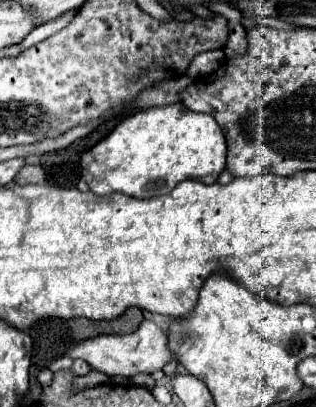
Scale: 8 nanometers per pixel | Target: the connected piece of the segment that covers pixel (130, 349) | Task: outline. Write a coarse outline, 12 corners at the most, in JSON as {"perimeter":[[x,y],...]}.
{"perimeter":[[152,321],[86,339],[68,357],[108,377],[162,371],[176,359]]}

